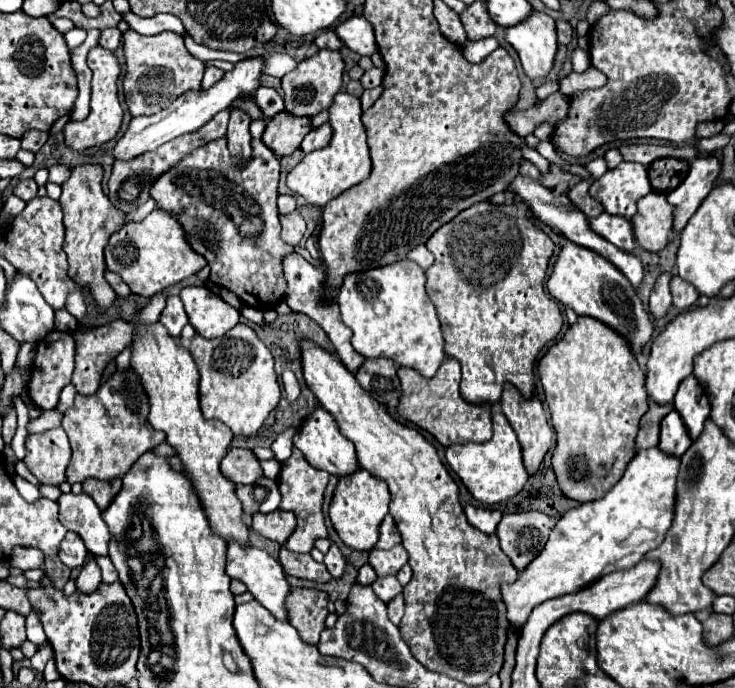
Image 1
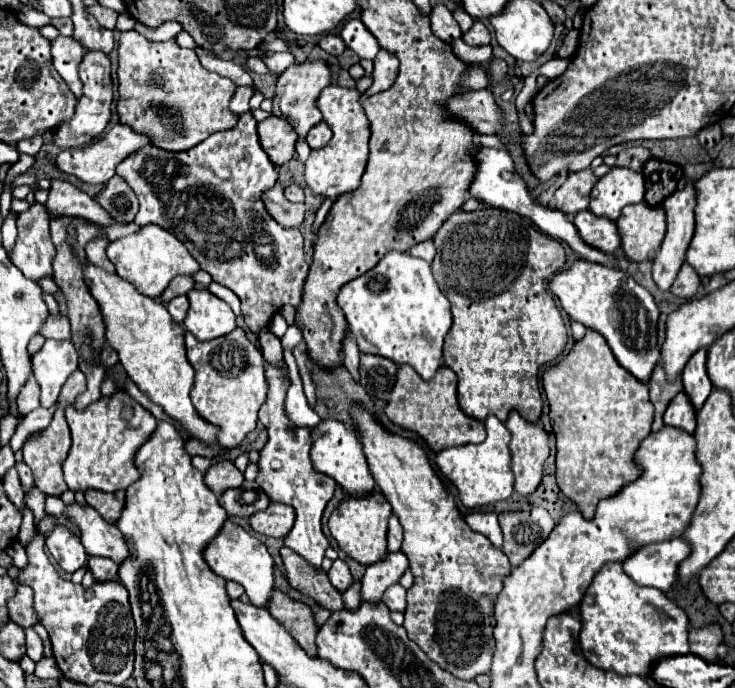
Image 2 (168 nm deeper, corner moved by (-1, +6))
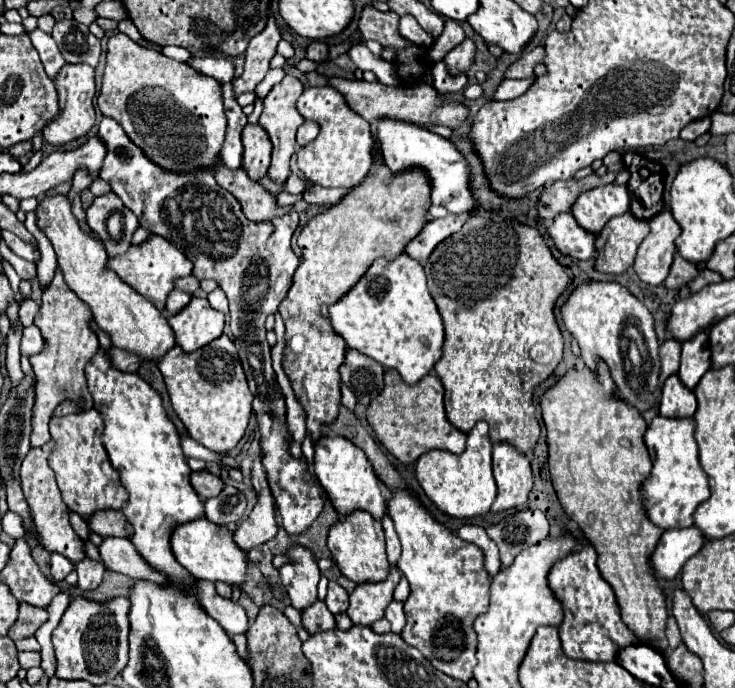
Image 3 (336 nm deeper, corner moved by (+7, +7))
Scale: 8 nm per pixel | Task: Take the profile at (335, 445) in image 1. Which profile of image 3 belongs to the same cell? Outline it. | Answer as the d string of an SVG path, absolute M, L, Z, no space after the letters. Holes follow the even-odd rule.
M322 434L314 442L314 472L340 516L346 516L354 510L368 510L372 516L376 516L376 520L382 520L386 512L386 498L378 486L380 480L376 478L376 472L366 454L350 440L344 436Z

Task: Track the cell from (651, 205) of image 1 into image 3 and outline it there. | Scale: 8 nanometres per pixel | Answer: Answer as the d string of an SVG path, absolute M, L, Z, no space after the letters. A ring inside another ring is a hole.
M632 212L612 218L596 238L596 270L622 274L634 264L638 246L648 232L648 220L636 218Z

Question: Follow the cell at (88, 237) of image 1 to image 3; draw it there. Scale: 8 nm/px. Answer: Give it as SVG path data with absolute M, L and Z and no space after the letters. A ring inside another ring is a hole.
M60 268L56 270L52 282L44 288L42 294L42 306L40 316L34 320L34 324L40 328L42 336L46 338L48 350L40 352L38 356L32 356L30 364L36 372L36 406L34 406L34 418L32 418L32 446L42 446L50 440L48 422L54 416L54 408L64 398L84 398L84 408L92 408L92 398L86 386L86 374L84 368L92 360L92 356L98 352L98 334L90 328L92 312L90 308L66 286Z

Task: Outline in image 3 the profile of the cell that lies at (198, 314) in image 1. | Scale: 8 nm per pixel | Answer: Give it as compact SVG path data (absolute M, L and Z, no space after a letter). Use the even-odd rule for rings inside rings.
M192 296L186 308L172 318L168 316L168 324L176 334L176 344L180 344L184 352L192 352L222 334L224 314L214 310L206 298Z

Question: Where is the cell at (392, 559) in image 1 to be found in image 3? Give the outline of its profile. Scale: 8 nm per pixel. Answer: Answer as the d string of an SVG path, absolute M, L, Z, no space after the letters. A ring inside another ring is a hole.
M390 566L390 574L386 580L358 584L356 590L350 594L350 606L346 610L352 622L370 626L372 622L380 620L384 616L384 608L392 600L392 592L400 578L400 570L396 566Z

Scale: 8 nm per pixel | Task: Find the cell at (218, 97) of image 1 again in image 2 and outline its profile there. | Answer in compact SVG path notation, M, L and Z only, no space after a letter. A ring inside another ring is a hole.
M116 123L102 139L98 139L96 143L84 147L84 149L66 149L66 151L60 151L58 159L56 159L56 167L68 175L74 175L76 179L84 181L84 183L92 183L92 185L100 185L100 183L106 183L112 175L114 175L114 169L120 165L120 161L124 157L128 157L130 153L134 153L136 149L148 145L150 139L146 135L140 135L136 131L132 131L128 125L120 125Z

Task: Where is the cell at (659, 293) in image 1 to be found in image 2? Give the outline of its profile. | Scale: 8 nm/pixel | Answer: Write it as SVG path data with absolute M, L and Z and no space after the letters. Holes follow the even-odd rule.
M688 183L682 191L676 191L674 195L668 197L668 201L662 203L662 209L664 209L666 221L668 221L668 229L666 229L666 237L664 237L658 253L652 259L652 279L662 291L670 289L670 285L676 279L676 273L680 271L682 263L686 261L686 249L694 235L694 205L696 205L694 183Z

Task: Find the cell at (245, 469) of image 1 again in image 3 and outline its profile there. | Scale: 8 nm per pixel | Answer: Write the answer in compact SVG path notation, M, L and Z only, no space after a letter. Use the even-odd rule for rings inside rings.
M200 470L200 472L192 472L190 482L194 486L194 490L202 496L202 500L208 500L212 496L218 496L224 490L224 480L208 470Z

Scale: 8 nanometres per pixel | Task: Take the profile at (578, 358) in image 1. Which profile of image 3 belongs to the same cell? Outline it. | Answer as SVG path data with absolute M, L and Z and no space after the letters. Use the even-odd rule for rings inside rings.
M596 360L596 370L590 370L588 366L570 368L562 378L556 380L554 386L550 386L542 394L540 408L548 430L546 444L550 476L564 512L594 544L598 552L598 568L602 572L602 578L616 592L624 624L628 624L632 632L636 632L636 636L644 640L656 640L654 648L666 652L668 640L664 632L668 614L664 592L656 576L648 568L648 556L652 554L652 548L656 548L662 532L660 528L644 520L644 504L640 504L640 480L644 480L644 476L648 476L652 468L650 454L642 442L642 436L646 432L646 422L642 414L618 396L618 388L610 376L608 366L604 366L604 360Z

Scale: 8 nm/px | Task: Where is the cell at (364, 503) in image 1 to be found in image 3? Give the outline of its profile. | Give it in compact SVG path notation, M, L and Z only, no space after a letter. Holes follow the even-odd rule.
M356 510L350 516L338 518L336 524L330 526L328 532L328 548L332 552L334 562L338 564L340 572L354 580L356 584L362 582L376 582L388 576L388 560L386 560L386 546L384 546L384 530L382 524L364 510Z

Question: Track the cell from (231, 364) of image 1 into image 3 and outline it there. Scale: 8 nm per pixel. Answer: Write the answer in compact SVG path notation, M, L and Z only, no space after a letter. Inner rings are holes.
M222 334L214 342L206 344L204 348L198 348L194 352L184 352L182 348L174 346L158 362L158 368L160 368L162 376L164 376L164 382L166 382L166 388L168 388L168 394L170 394L172 408L176 410L176 414L180 416L186 432L194 440L198 440L202 446L210 448L212 452L228 452L230 448L234 448L240 442L240 438L246 432L250 414L252 414L252 398L254 396L252 396L250 388L248 388L246 374L242 370L240 358L238 358L238 350L236 350L234 342L226 334Z

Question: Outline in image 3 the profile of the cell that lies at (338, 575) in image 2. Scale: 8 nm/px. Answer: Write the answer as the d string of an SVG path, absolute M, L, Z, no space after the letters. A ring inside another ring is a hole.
M330 580L328 584L328 594L326 594L326 606L332 614L340 614L340 612L346 612L348 608L348 592L336 582L336 580Z

